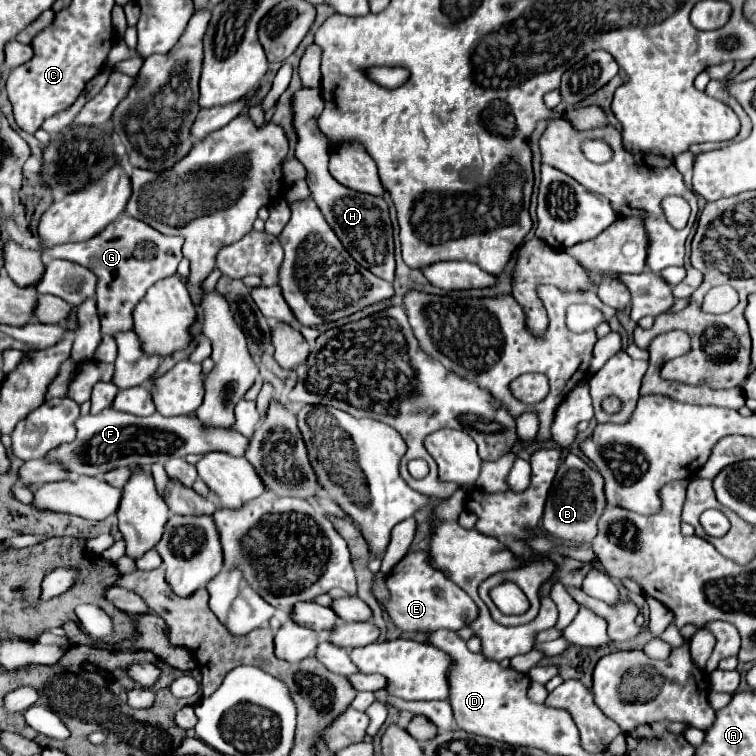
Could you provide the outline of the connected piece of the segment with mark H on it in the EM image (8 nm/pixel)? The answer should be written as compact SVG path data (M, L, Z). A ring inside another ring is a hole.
M300 88L293 96L293 124L298 132L298 142L295 148L295 157L304 164L308 176L306 182L312 192L312 200L320 206L324 218L340 236L344 248L358 260L360 266L368 268L378 278L392 282L394 280L394 242L392 242L392 224L388 216L388 204L384 198L354 192L340 182L336 182L328 172L330 151L326 136L318 128L318 116L322 113L325 100L316 88Z

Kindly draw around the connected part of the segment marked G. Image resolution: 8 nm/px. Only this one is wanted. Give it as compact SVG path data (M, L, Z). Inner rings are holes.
M120 216L98 236L76 242L76 244L60 244L46 250L52 258L64 258L76 264L90 268L98 276L96 304L100 314L102 332L114 336L116 332L132 328L132 310L142 300L144 292L162 278L176 274L176 268L182 260L182 236L164 236L150 228L148 224L134 220L130 216ZM144 246L144 258L134 258L134 252Z

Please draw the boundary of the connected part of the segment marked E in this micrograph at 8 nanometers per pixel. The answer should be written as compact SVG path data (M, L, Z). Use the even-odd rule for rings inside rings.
M428 550L408 552L388 574L386 586L390 590L390 600L384 604L384 610L390 614L394 624L402 630L426 632L426 634L438 628L460 630L472 624L472 620L476 620L478 606L474 604L474 600L468 594L464 594L464 590L456 586L450 578L446 578L440 570L428 564ZM436 586L442 590L440 596L434 594Z

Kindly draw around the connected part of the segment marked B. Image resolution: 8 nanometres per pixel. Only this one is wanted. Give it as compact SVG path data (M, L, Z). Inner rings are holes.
M570 452L560 464L554 484L550 488L542 516L542 528L556 540L568 544L590 544L592 538L598 534L598 520L604 508L606 508L604 478L600 476L598 470L594 470L592 466L588 466L584 460Z

